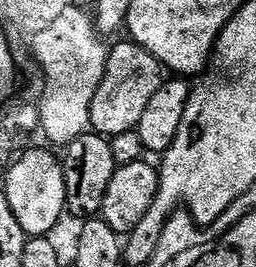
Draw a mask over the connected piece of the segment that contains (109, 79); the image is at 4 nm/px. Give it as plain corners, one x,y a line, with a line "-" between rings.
132,39
125,40
110,49
104,79
94,86
94,93
90,97
89,128
105,138
137,129
148,103
152,103
152,95
160,91
164,80
164,70
159,61
143,45
138,45

